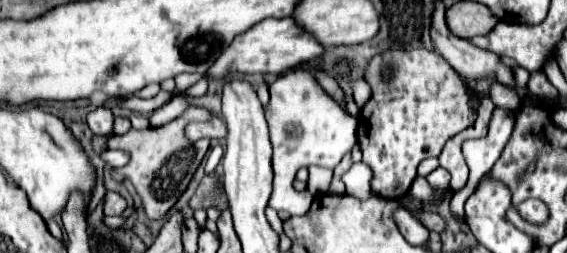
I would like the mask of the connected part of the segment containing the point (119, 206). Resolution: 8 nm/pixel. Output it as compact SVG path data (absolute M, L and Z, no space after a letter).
M114 191L106 193L106 203L104 203L104 213L106 215L122 215L122 211L126 209L126 201L124 197L120 197Z

